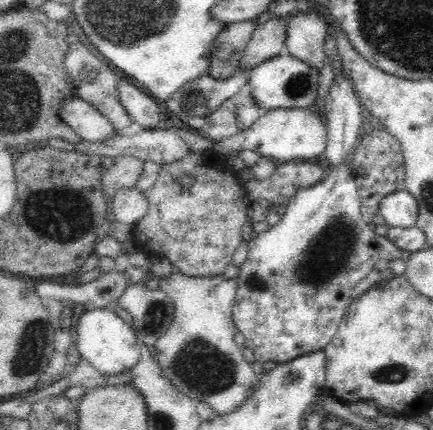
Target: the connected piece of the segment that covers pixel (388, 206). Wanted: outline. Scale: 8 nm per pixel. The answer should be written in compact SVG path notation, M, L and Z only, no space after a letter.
M406 189L395 191L380 201L378 213L388 227L415 226L417 200Z

